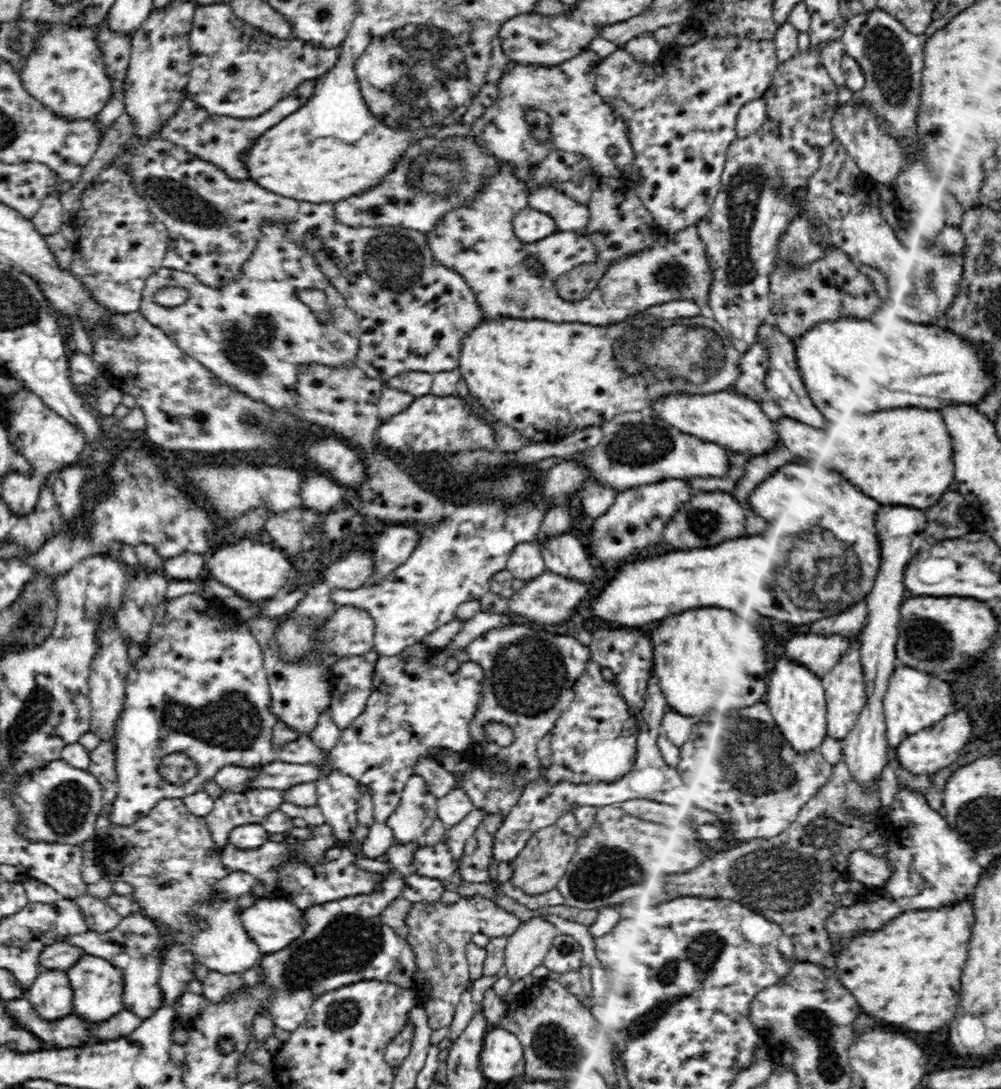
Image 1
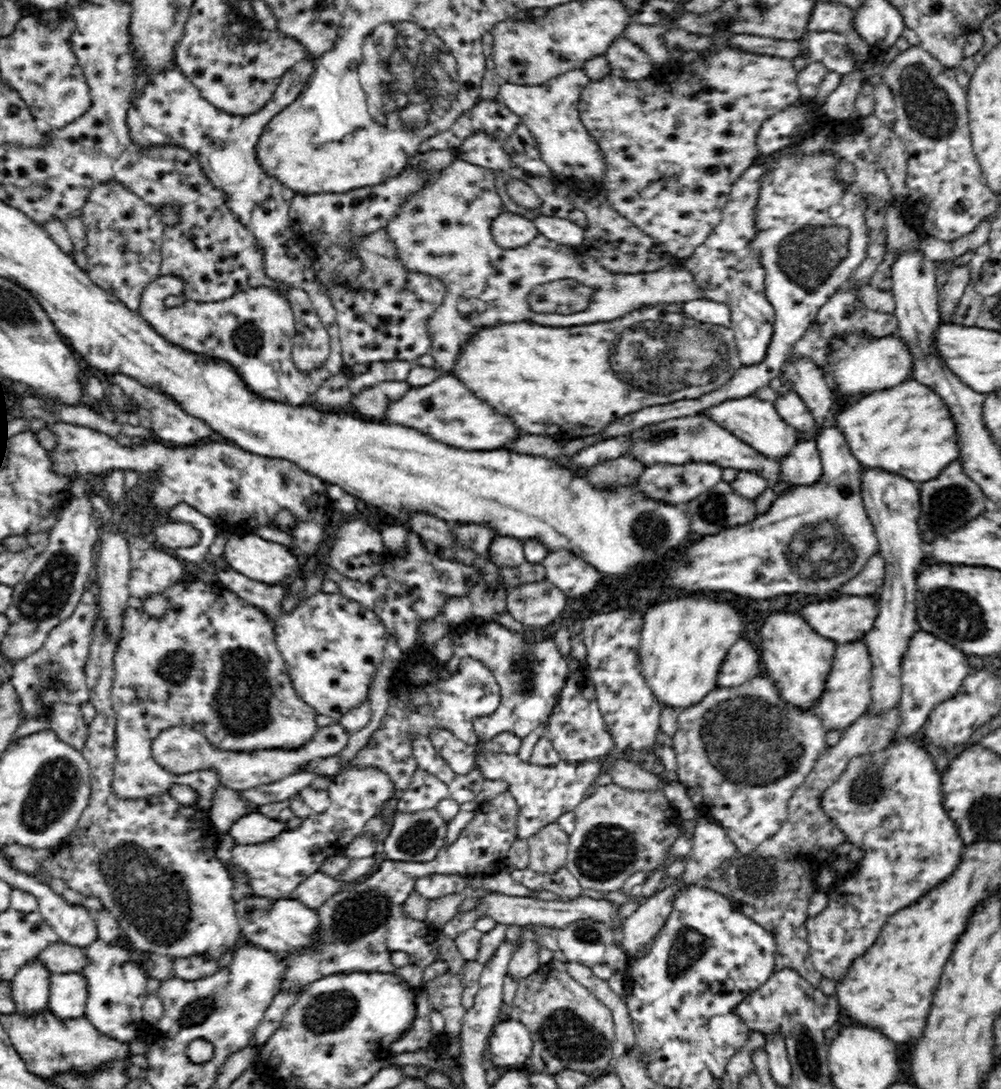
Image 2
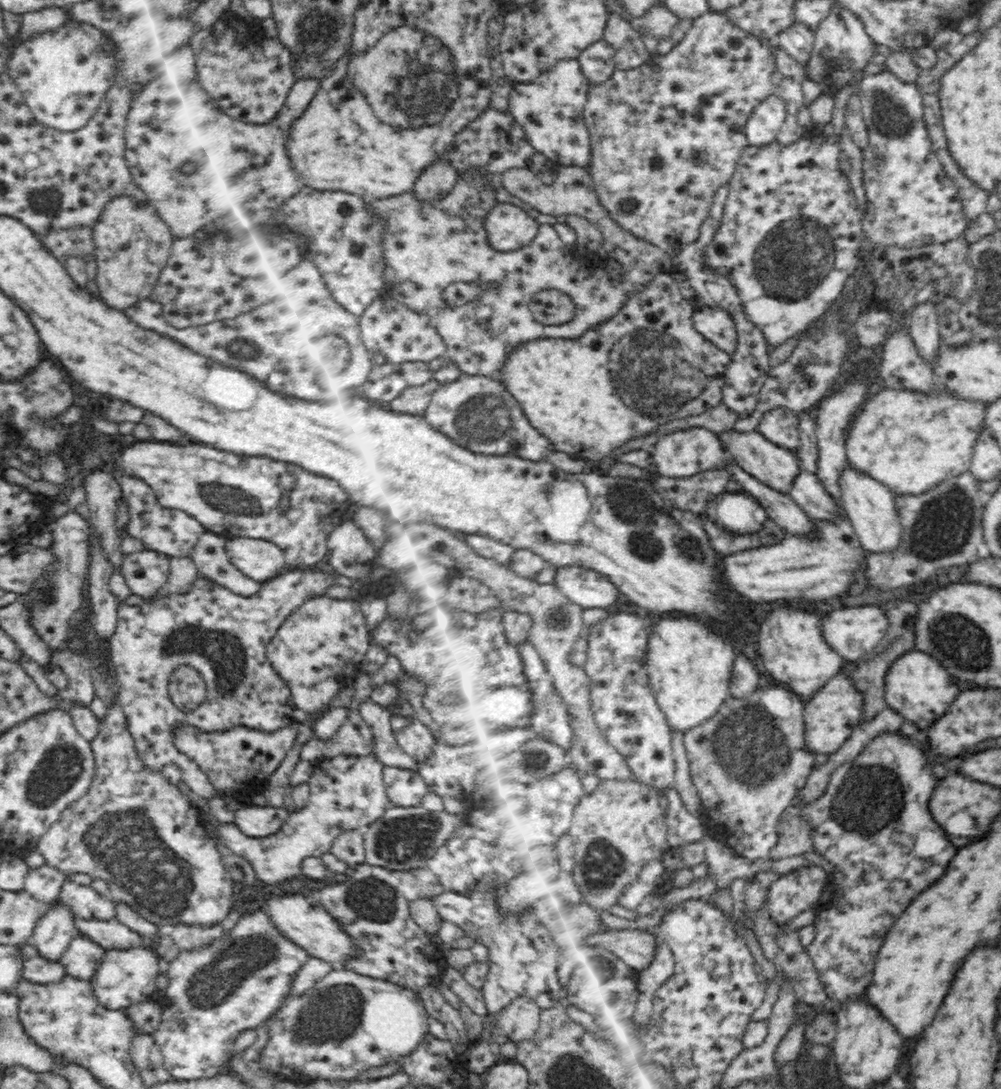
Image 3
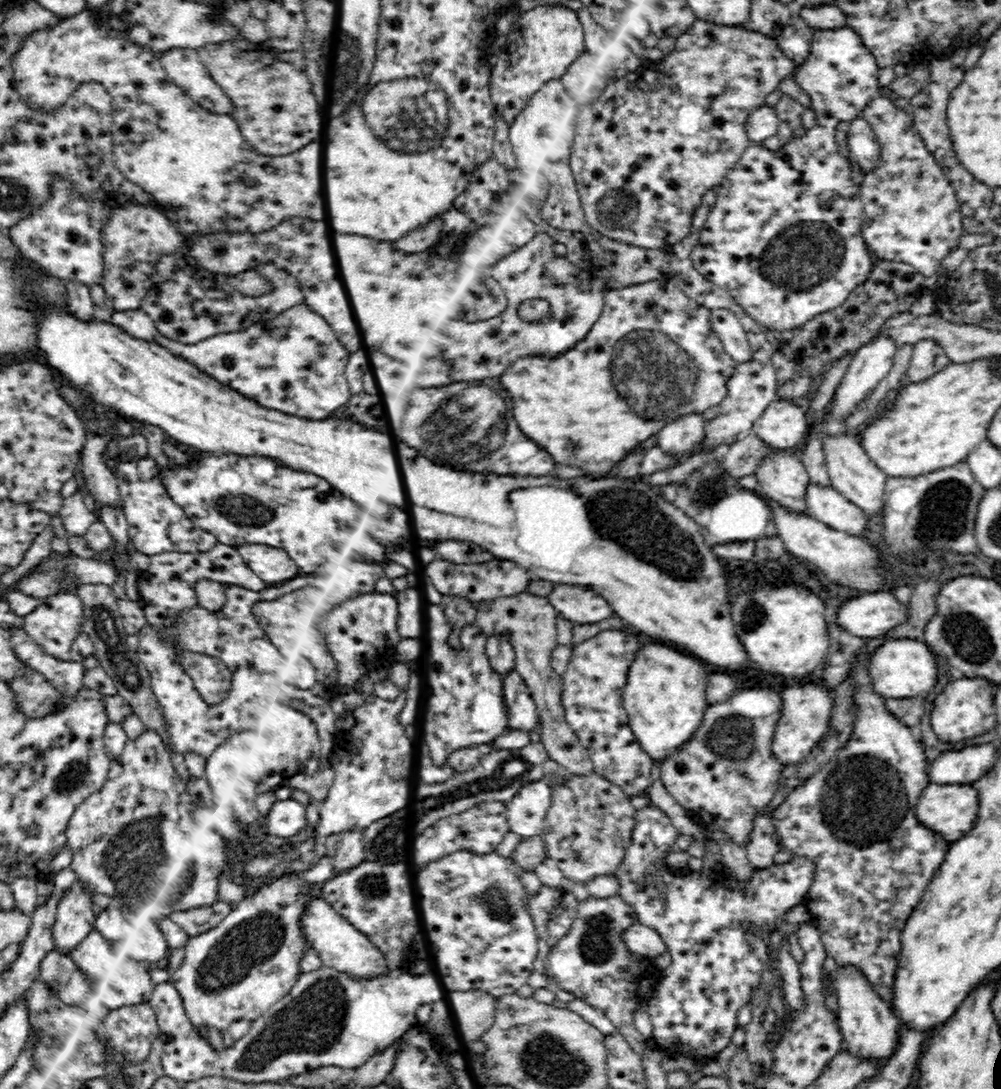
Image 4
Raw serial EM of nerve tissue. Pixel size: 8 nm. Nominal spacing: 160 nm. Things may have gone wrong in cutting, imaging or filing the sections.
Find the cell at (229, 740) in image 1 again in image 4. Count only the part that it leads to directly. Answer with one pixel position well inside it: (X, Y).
(234, 636)

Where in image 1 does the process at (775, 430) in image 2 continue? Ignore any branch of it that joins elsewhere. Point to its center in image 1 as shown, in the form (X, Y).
(738, 424)

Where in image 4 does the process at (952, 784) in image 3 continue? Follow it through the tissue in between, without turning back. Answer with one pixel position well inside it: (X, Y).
(953, 810)

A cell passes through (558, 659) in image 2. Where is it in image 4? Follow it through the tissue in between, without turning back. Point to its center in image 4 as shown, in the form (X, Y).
(466, 707)

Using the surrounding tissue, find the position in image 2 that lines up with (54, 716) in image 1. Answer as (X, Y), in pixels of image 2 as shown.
(53, 681)

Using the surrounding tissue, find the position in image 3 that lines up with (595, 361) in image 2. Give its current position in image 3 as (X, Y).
(595, 371)

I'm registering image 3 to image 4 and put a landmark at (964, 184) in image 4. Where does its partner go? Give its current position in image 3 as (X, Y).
(959, 178)

